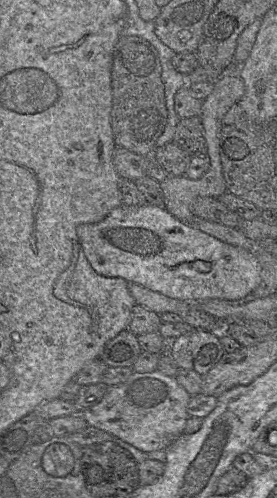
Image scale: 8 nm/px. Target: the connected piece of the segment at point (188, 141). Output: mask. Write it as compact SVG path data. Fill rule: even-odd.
M200 116L180 119L172 142L191 157L206 155L207 142Z

